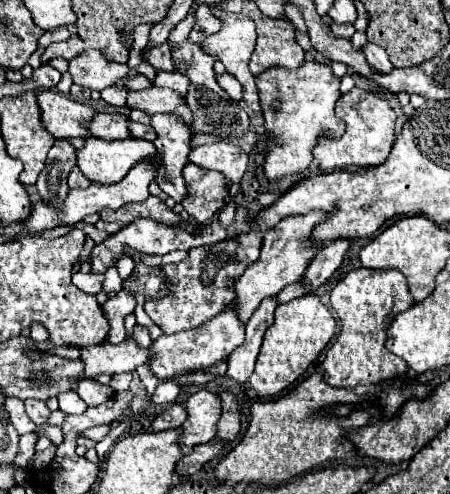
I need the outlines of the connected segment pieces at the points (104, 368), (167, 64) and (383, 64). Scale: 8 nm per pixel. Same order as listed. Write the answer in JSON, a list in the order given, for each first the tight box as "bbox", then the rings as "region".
[{"bbox":[81,337,151,377],"region":[[[127,337],[119,345],[111,345],[105,341],[103,345],[93,345],[81,349],[81,359],[85,361],[85,373],[89,377],[101,375],[101,373],[125,373],[133,371],[139,365],[145,365],[151,361],[151,349],[143,349],[137,345],[133,337]]]},{"bbox":[141,43,177,71],"region":[[[167,43],[149,45],[145,51],[141,51],[141,59],[151,63],[155,71],[177,71],[175,61],[171,59],[171,47]]]},{"bbox":[363,43,393,73],"region":[[[365,43],[363,45],[363,53],[365,53],[365,59],[367,63],[371,63],[371,67],[375,67],[379,73],[385,73],[385,71],[391,71],[393,65],[385,53],[383,47],[375,45],[375,43]]]}]

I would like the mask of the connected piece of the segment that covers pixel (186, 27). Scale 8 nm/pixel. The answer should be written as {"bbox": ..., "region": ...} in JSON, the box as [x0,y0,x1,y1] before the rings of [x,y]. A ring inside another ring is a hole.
{"bbox":[169,13,195,45],"region":[[[187,13],[187,17],[171,31],[171,35],[169,35],[169,45],[181,43],[181,39],[189,37],[189,33],[191,33],[191,29],[193,29],[193,23],[195,23],[195,13]]]}

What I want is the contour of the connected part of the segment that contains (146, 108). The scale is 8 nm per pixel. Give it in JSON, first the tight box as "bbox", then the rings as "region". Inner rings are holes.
{"bbox":[127,87,193,125],"region":[[[149,87],[149,89],[143,89],[143,91],[129,91],[127,107],[129,109],[141,109],[147,115],[171,113],[171,115],[177,115],[179,119],[183,119],[185,125],[193,123],[193,113],[189,111],[185,97],[181,97],[173,89]]]}

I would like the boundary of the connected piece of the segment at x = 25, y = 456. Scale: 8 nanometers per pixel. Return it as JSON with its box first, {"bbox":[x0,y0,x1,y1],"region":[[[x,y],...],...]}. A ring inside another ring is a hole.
{"bbox":[15,429,39,467],"region":[[[39,429],[21,435],[21,455],[17,455],[17,463],[15,463],[17,467],[25,467],[31,461],[31,457],[35,455],[37,439],[39,439]]]}

